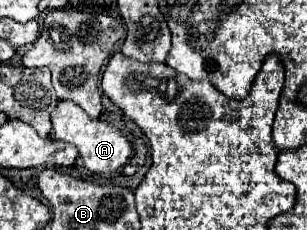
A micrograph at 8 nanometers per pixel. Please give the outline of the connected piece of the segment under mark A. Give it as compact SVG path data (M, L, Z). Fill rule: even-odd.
M70 100L58 102L56 110L52 112L52 124L54 124L54 138L74 144L84 160L84 168L88 168L90 172L116 172L120 170L120 166L126 164L126 160L132 154L132 146L122 136L120 130L108 126L102 120L92 120L80 106L76 106Z

